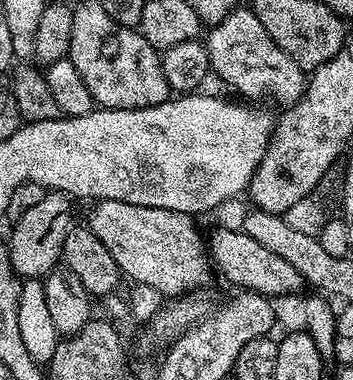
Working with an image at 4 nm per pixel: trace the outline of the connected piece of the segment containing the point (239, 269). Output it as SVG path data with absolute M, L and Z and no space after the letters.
M239 228L216 229L212 234L209 232L206 237L206 252L215 272L220 272L230 284L237 285L237 290L277 299L276 297L284 297L287 293L296 293L300 288L305 288L306 282L297 269L290 267L286 259L274 255L274 251L266 251L262 243L250 239L250 235Z

